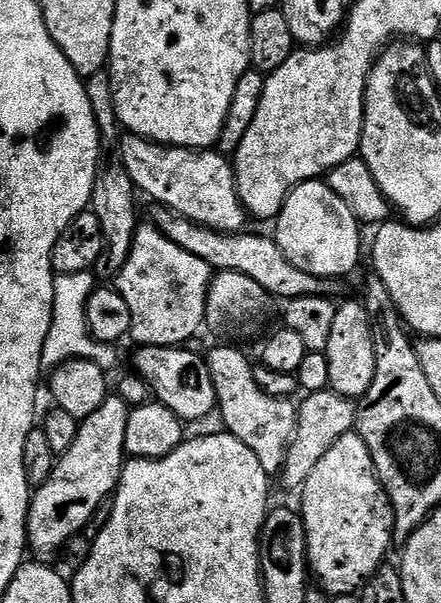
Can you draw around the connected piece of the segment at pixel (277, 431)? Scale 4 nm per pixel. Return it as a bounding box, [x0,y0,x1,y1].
[205,343,299,474]

